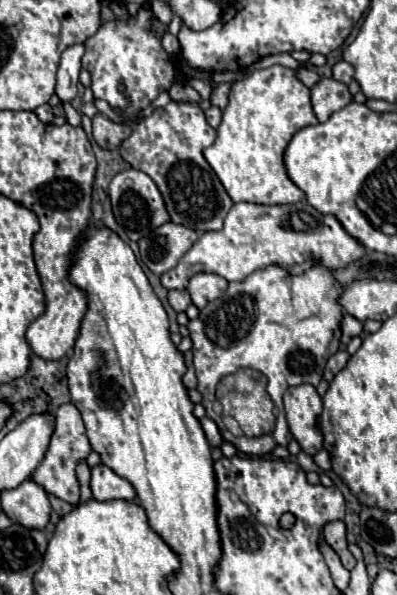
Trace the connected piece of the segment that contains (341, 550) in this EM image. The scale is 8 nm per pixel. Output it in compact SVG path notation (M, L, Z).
M332 521L332 523L328 523L328 525L324 527L324 531L322 531L322 537L324 537L324 541L338 553L338 557L342 559L342 565L352 571L354 565L356 565L356 559L354 559L352 553L348 551L346 525L344 525L344 521Z

